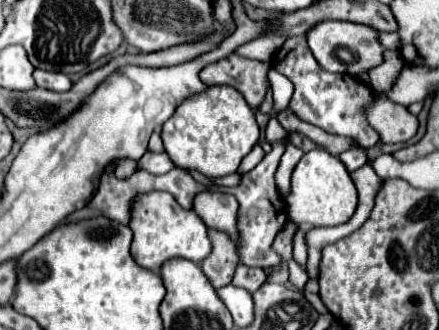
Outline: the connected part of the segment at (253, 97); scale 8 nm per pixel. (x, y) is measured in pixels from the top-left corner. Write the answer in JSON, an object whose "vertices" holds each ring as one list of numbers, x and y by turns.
{"vertices":[[230,54,222,60,205,66,200,71,199,77,208,86,224,84,236,88,252,108,258,108,268,90,266,72,268,72,266,62]]}

